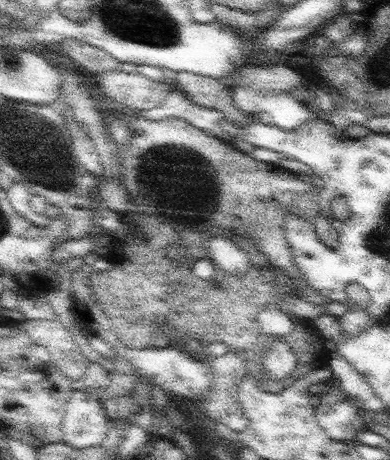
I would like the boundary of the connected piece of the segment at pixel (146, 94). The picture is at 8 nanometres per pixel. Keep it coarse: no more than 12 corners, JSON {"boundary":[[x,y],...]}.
{"boundary":[[138,72],[98,74],[127,111],[152,110],[172,91]]}

